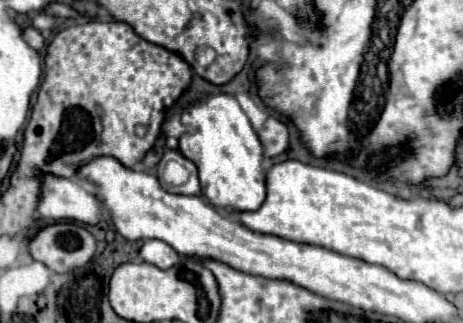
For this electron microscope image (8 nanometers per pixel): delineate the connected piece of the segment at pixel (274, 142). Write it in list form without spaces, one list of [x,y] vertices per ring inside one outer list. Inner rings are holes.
[[[269,117],[263,127],[257,131],[263,149],[265,149],[265,157],[275,157],[279,153],[283,153],[289,145],[289,133],[287,133],[287,123],[281,121],[279,117]]]

